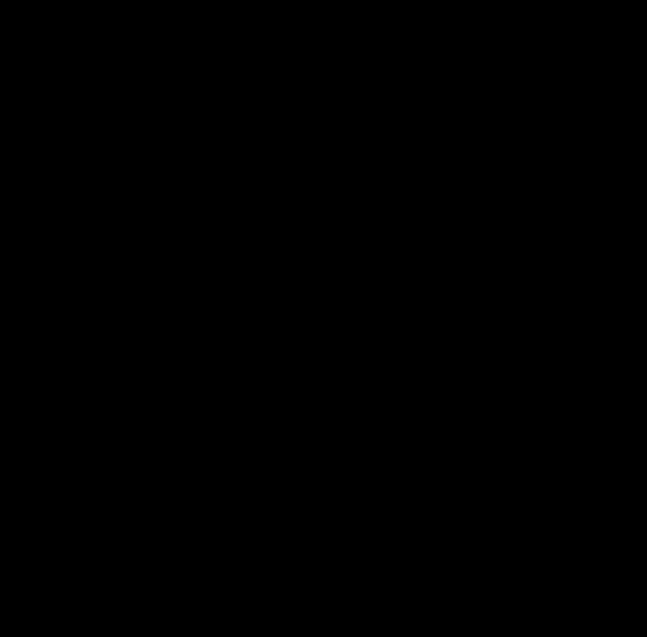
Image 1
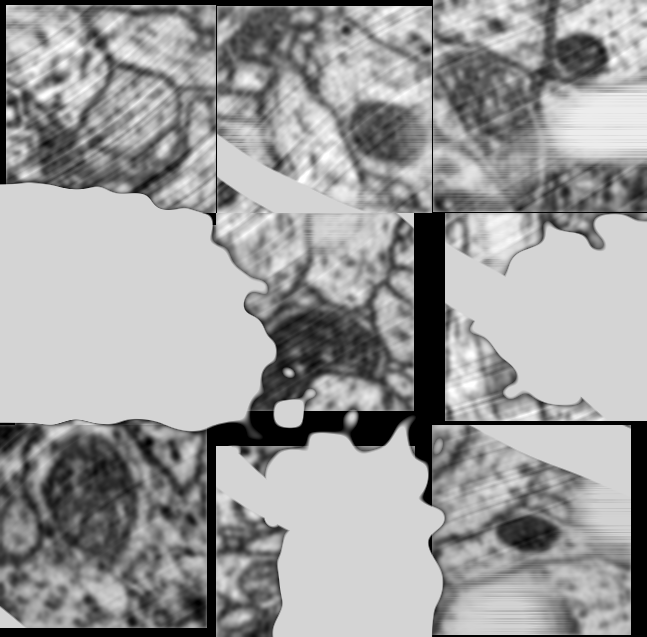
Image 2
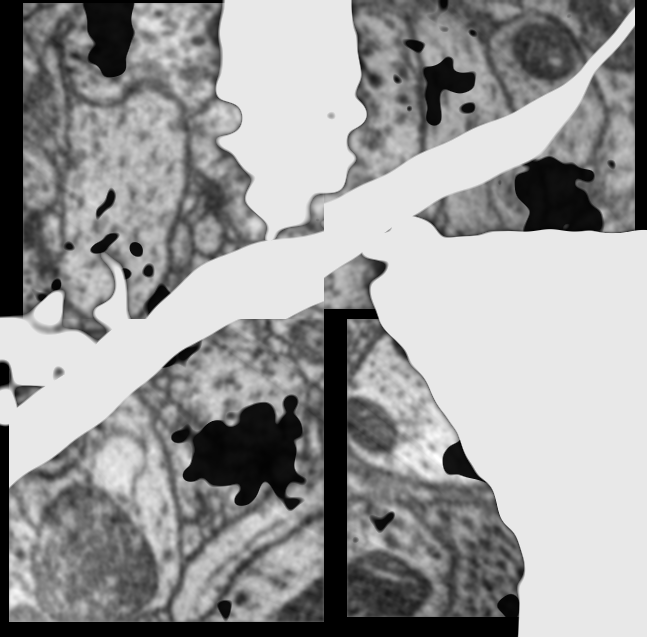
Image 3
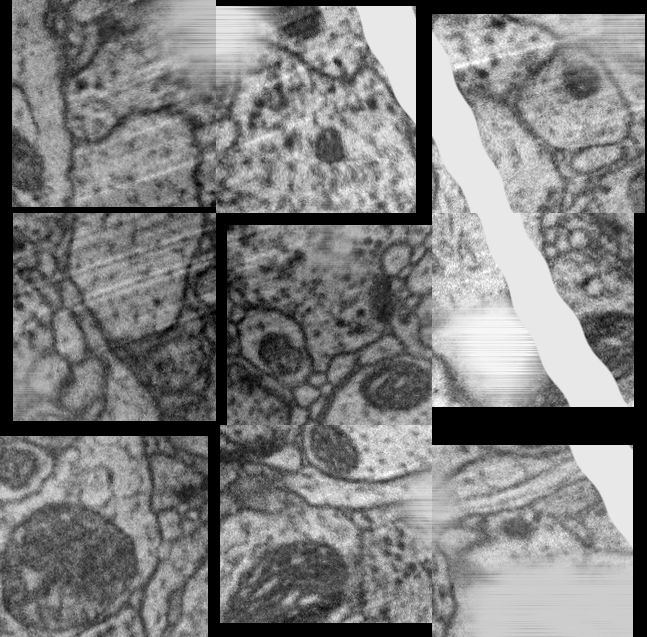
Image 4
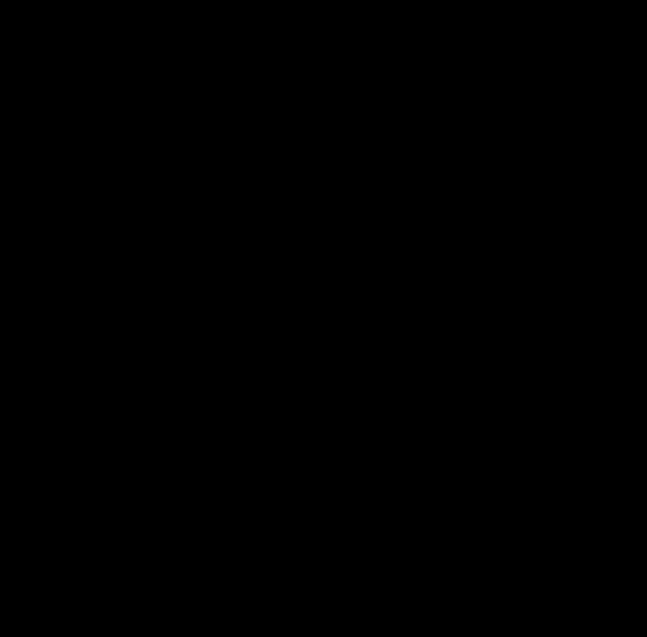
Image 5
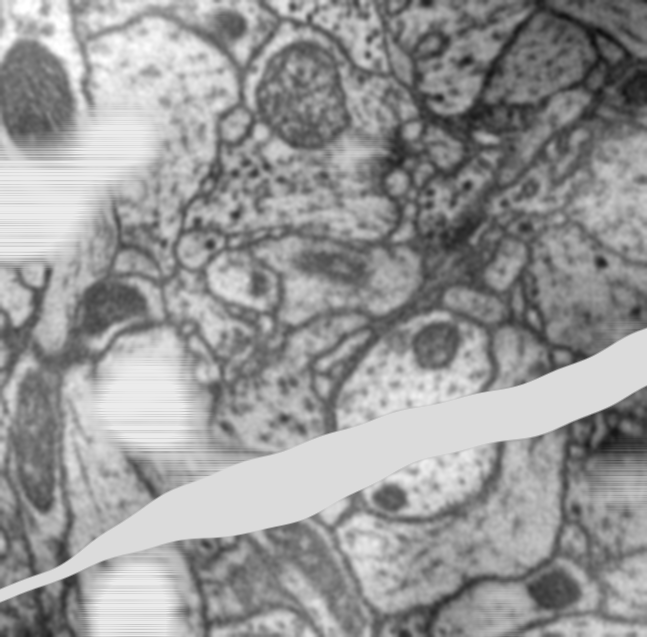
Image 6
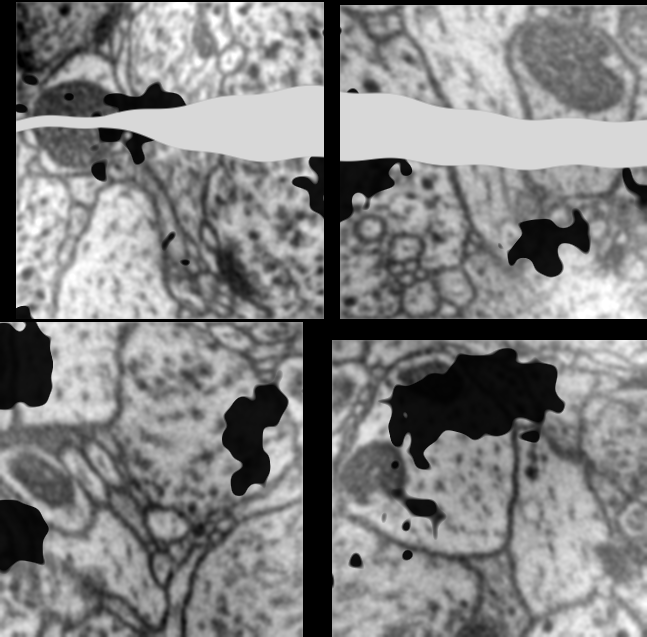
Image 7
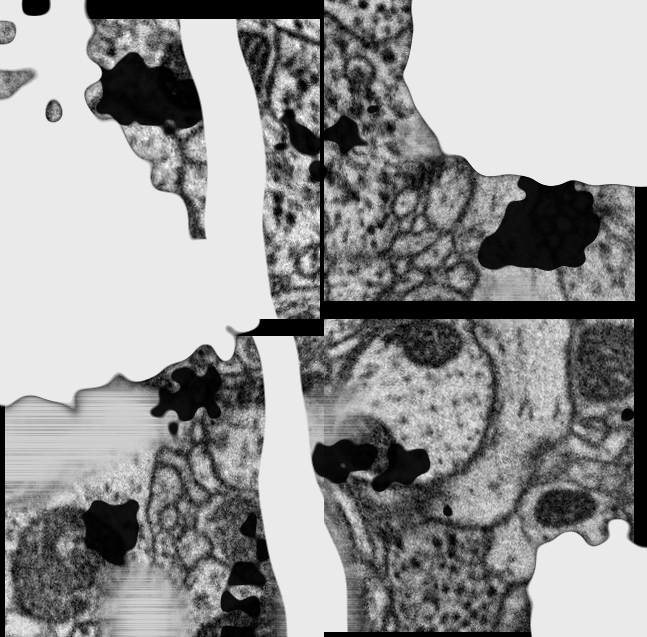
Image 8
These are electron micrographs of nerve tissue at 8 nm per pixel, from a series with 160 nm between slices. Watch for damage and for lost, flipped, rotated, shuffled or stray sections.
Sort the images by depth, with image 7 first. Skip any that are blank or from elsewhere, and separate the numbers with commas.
7, 3, 4, 8, 2, 6

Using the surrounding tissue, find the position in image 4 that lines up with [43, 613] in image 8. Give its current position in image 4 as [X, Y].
[44, 616]

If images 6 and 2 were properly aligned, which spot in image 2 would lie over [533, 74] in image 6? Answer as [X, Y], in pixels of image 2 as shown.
[124, 121]

